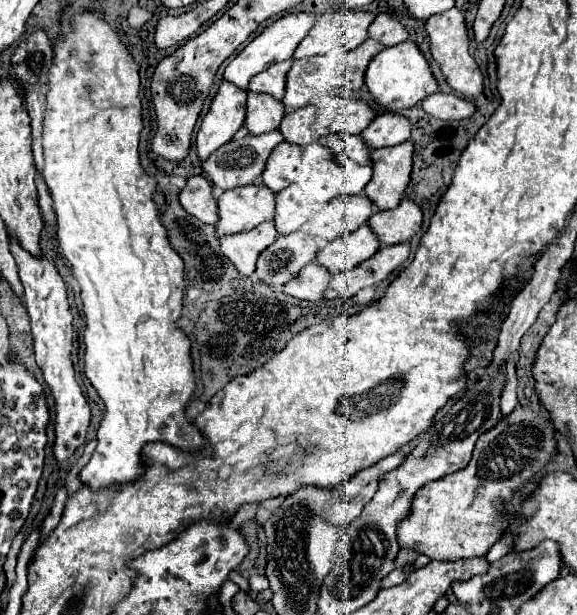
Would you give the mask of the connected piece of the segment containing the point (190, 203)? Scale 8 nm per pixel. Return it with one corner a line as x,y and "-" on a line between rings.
197,175
197,177
189,177
187,185
183,187
183,191
179,193
179,201
183,205
183,209
197,217
199,221
207,223
207,225
215,225
219,221
217,215
217,201
211,195
211,185
205,177

